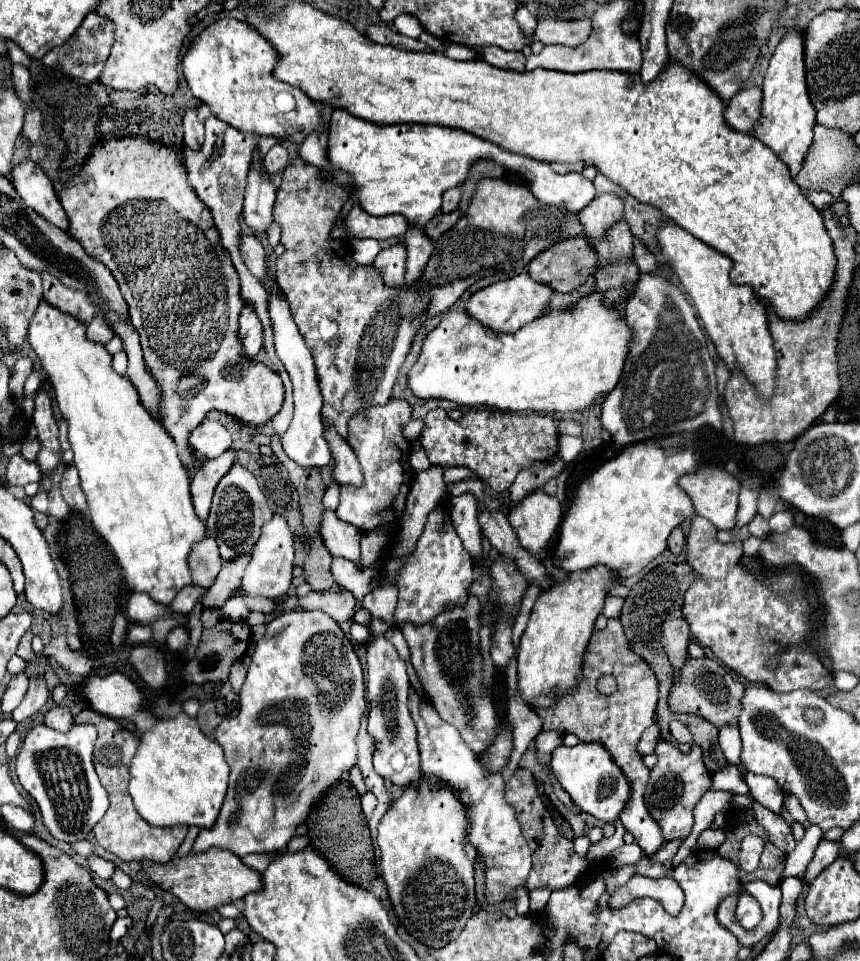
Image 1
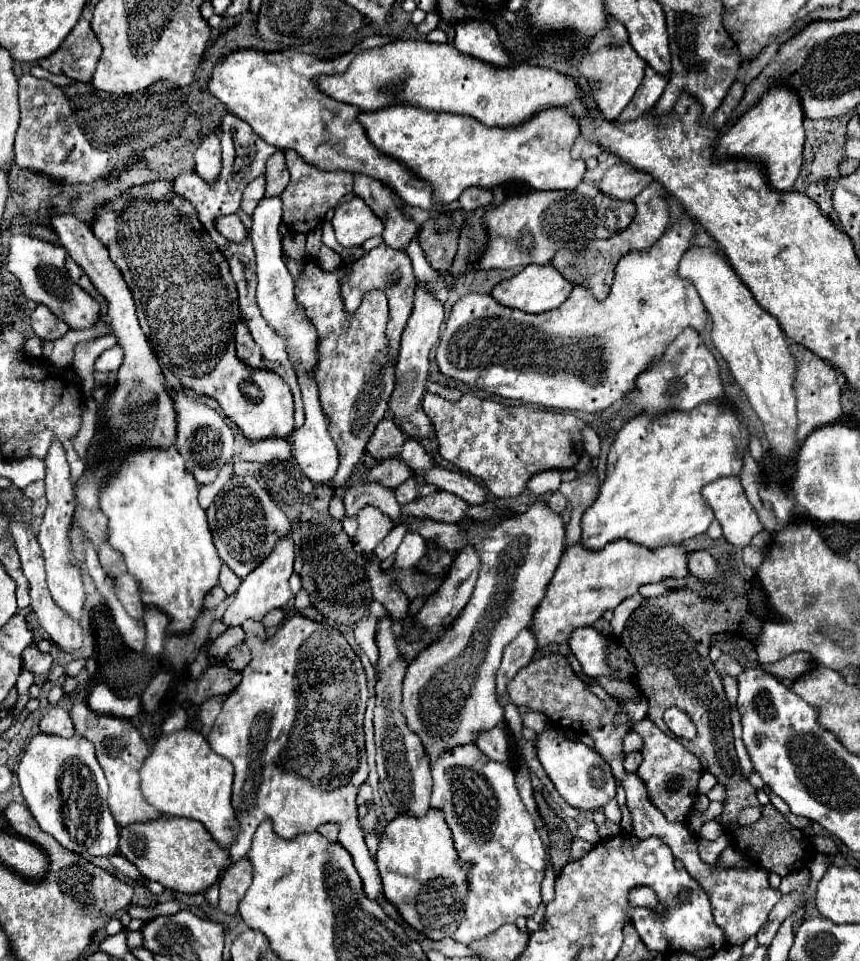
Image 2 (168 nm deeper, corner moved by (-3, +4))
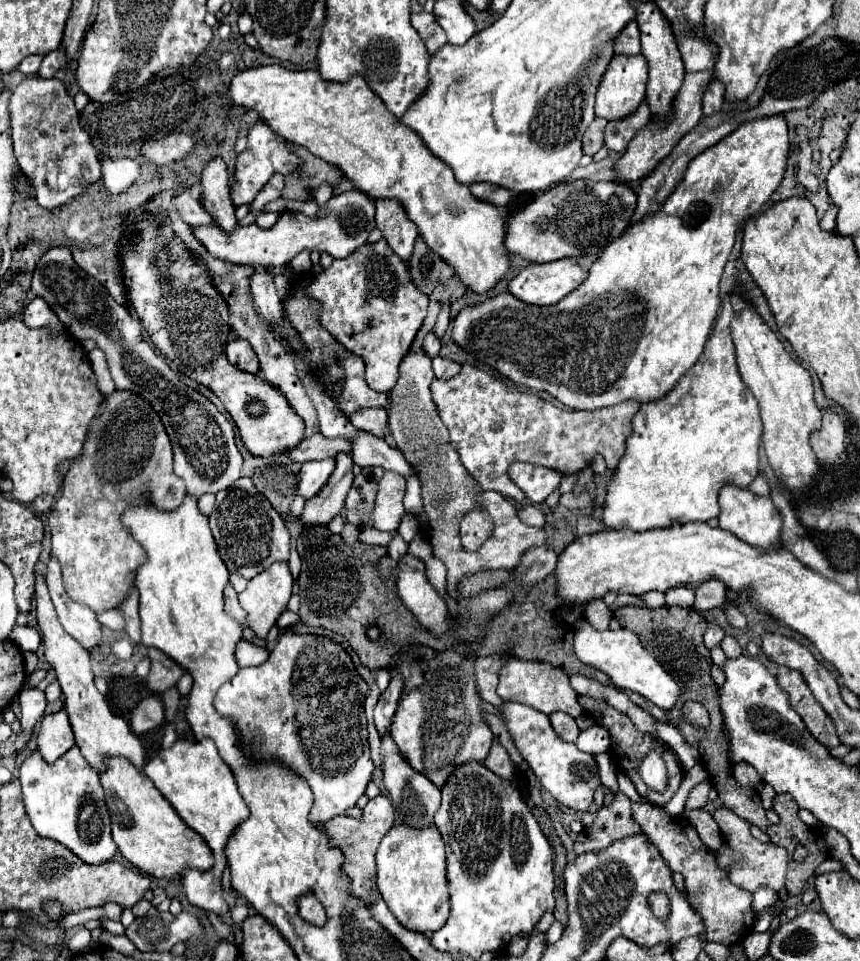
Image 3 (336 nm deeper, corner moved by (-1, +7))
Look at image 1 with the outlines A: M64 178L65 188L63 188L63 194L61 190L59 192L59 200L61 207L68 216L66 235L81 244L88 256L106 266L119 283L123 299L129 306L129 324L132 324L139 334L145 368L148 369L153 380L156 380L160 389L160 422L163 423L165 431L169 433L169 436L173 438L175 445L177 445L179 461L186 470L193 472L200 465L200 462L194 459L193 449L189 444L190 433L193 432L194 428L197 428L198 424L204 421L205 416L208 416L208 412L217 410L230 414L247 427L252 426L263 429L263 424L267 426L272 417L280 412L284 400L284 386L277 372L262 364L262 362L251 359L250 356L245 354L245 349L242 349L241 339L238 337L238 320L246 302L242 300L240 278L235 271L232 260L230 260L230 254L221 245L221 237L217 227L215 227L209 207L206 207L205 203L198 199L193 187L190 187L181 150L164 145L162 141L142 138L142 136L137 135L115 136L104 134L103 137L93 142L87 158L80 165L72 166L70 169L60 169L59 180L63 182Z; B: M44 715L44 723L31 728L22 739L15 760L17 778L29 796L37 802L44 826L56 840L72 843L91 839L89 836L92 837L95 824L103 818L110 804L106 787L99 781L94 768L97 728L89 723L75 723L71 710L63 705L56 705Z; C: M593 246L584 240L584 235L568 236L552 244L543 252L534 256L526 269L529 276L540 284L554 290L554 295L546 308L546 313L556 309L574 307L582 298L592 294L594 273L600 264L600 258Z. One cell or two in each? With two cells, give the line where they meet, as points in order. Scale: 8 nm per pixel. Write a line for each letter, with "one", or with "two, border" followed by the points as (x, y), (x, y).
A: one
B: two, border (73, 720), (67, 731), (59, 731), (43, 723)
C: two, border (593, 274), (591, 273), (580, 286), (575, 287), (571, 291), (554, 293)

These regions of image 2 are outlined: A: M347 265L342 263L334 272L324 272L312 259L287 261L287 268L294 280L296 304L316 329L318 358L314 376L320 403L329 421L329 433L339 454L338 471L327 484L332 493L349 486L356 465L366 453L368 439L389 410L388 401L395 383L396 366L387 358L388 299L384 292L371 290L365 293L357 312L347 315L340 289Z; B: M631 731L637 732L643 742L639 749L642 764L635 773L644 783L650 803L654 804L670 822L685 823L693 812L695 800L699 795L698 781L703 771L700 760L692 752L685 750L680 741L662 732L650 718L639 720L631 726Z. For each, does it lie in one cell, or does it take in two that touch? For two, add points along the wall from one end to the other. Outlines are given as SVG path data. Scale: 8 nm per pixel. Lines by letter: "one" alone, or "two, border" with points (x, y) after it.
A: one
B: one

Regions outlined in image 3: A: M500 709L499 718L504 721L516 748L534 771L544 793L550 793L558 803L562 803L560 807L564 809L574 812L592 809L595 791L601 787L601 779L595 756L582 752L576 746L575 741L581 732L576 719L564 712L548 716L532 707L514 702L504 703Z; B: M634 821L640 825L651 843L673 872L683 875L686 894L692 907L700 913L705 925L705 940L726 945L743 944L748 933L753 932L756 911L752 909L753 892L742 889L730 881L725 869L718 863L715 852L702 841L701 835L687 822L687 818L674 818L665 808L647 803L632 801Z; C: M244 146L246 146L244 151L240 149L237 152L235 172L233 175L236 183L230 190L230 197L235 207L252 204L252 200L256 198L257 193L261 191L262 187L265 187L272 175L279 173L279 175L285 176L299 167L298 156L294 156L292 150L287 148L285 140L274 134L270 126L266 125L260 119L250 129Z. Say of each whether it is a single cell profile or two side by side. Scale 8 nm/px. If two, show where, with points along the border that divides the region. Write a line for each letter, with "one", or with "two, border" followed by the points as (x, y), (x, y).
A: two, border (549, 716), (553, 730), (563, 740), (574, 742)
B: one
C: one

